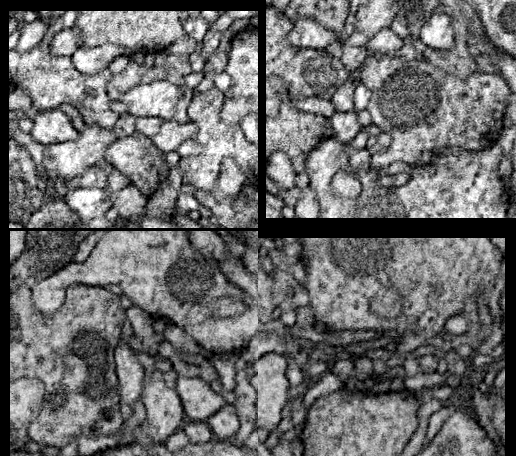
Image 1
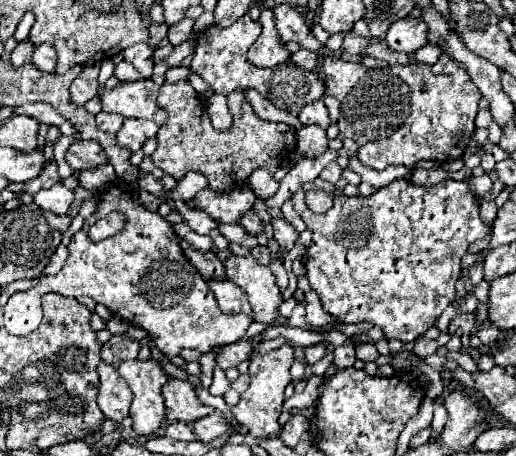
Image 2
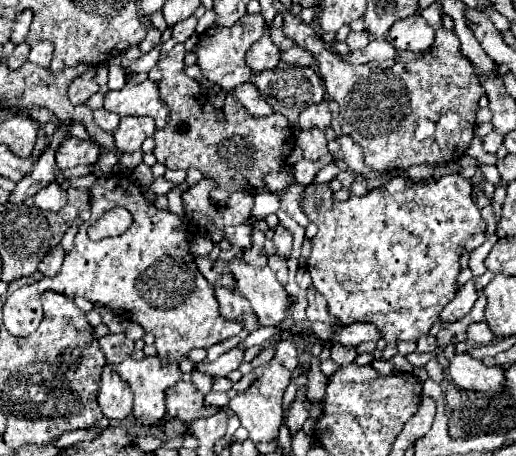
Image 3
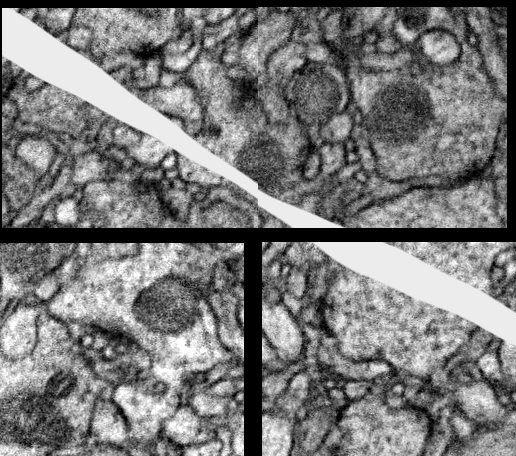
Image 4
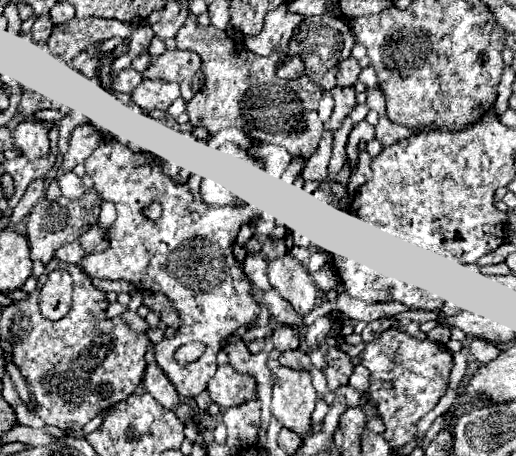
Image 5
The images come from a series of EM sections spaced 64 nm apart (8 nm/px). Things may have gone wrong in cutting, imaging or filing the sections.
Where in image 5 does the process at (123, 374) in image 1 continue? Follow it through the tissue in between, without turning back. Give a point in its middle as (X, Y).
(156, 382)

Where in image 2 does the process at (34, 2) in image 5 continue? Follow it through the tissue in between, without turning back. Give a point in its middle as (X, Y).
(25, 25)

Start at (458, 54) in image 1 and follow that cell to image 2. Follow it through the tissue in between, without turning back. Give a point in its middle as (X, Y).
(378, 50)

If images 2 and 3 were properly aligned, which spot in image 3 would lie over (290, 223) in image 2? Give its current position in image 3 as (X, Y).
(290, 223)

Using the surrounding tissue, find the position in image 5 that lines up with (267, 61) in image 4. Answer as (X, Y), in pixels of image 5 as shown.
(265, 21)

